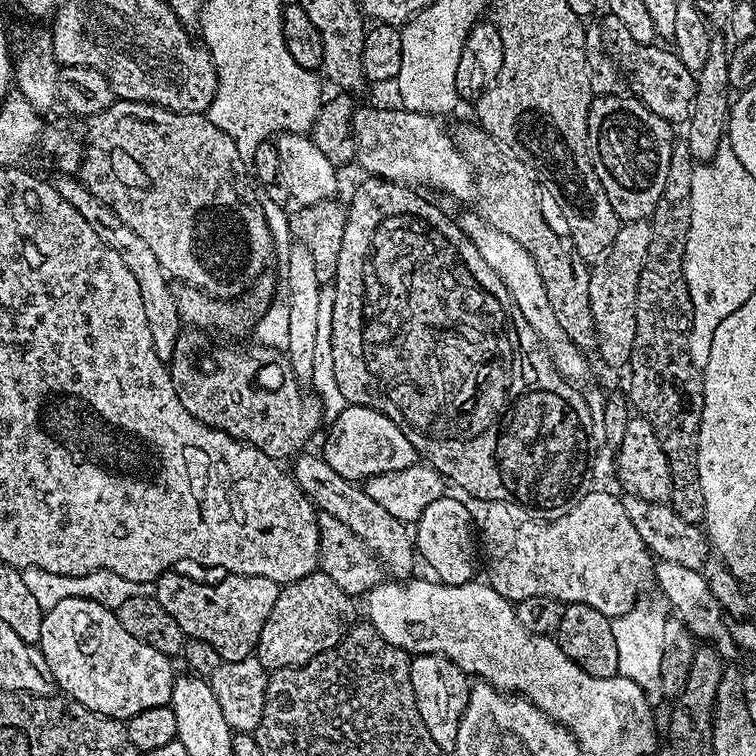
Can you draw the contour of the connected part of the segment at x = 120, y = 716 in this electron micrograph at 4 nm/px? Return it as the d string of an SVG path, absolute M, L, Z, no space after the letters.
M66 598L47 609L39 650L54 674L57 689L82 706L125 722L142 710L171 705L173 661L154 646L138 642L118 622L115 611L86 598Z

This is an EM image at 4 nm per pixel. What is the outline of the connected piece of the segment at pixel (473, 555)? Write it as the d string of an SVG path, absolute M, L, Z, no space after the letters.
M446 494L426 506L426 510L416 521L414 544L419 557L432 568L432 573L441 583L462 585L473 581L474 570L478 568L478 540L476 526L469 508L463 499Z

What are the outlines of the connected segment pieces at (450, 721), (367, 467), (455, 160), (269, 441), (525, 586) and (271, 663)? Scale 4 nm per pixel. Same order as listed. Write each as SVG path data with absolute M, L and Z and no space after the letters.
M413 655L410 682L414 686L414 698L418 702L418 714L422 714L422 722L426 722L426 730L430 730L430 738L438 742L438 746L445 754L455 753L458 726L468 705L469 677L445 656Z
M362 404L345 406L342 414L338 414L338 418L331 421L329 428L332 429L324 440L324 461L335 472L342 474L342 478L353 482L363 482L369 476L377 476L390 470L406 470L418 460L418 453L410 438L406 438L406 434L400 429L399 423L387 411L379 412L372 407Z
M357 107L352 115L352 137L356 139L355 163L365 168L365 173L381 180L393 180L395 184L421 186L429 184L432 188L444 188L448 196L456 200L476 199L476 178L466 157L460 153L453 133L444 129L444 124L435 115L423 110L405 110L400 108L364 108Z
M184 330L181 331L174 345L174 354L170 363L170 371L172 373L172 381L174 382L174 390L178 390L178 402L182 402L182 406L186 406L189 414L194 414L194 418L198 418L198 422L202 422L206 426L210 426L214 430L222 430L226 434L230 434L235 440L240 440L244 444L254 446L258 450L262 450L262 454L266 454L272 460L277 462L284 462L284 459L295 458L305 451L304 448L308 444L308 436L312 436L319 430L320 424L324 420L324 411L320 408L320 399L315 394L308 394L304 400L305 390L301 382L297 380L294 370L288 364L287 355L283 352L277 352L274 349L257 342L250 343L249 348L216 348L212 349L212 344L207 340L205 333L200 330Z
M585 491L560 514L565 516L549 524L528 520L529 509L522 504L494 500L485 508L484 521L478 524L482 564L488 567L487 583L507 600L554 598L565 606L594 606L613 618L635 607L640 591L653 579L654 557L634 530L619 495Z
M319 570L298 578L292 584L283 585L278 594L278 602L274 602L274 610L270 610L270 618L266 618L266 626L262 626L262 634L254 653L256 659L262 662L266 670L296 668L310 662L310 658L339 644L341 638L348 633L348 629L357 619L356 608L352 604L355 604L353 597L347 596L342 586L337 586L325 572Z

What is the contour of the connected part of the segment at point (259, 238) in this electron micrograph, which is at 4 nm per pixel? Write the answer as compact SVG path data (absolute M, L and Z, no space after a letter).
M119 98L113 99L111 106L91 117L87 124L88 133L84 132L82 136L84 159L81 162L78 179L90 190L90 194L94 194L94 198L110 206L110 210L114 210L114 214L118 214L118 218L122 218L122 222L126 222L126 226L130 226L130 230L134 230L134 233L138 234L151 250L154 250L158 262L173 281L189 284L191 288L202 290L219 300L234 300L243 297L256 281L265 275L267 268L264 267L267 266L268 260L270 264L274 256L271 230L264 213L261 193L250 171L249 161L244 160L242 154L238 154L238 146L234 146L231 132L220 130L203 112L171 112L170 109L160 108L156 104L144 104L140 100Z

